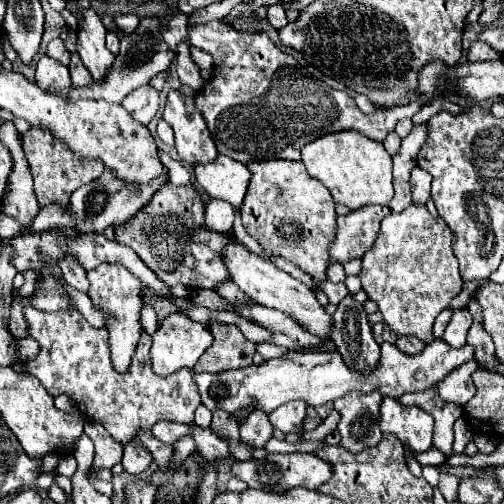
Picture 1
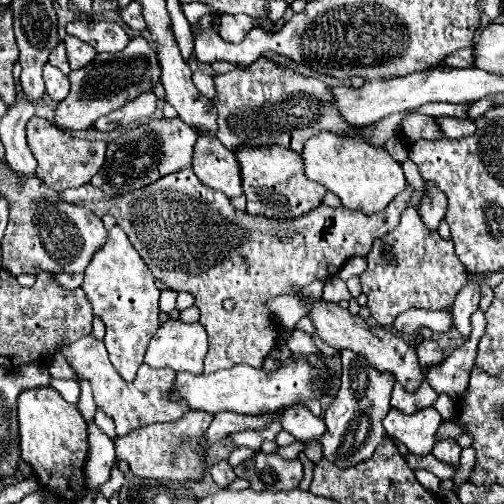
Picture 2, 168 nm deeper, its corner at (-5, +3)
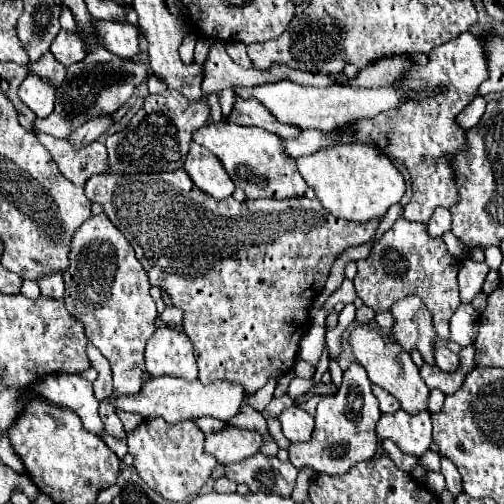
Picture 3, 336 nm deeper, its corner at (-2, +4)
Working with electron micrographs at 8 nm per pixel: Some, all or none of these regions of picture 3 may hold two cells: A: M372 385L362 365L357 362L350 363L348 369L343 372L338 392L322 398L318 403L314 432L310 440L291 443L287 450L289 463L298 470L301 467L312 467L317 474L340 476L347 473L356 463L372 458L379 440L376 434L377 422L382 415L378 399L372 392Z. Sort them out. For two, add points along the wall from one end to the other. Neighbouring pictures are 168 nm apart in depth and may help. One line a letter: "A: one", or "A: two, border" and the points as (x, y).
A: one

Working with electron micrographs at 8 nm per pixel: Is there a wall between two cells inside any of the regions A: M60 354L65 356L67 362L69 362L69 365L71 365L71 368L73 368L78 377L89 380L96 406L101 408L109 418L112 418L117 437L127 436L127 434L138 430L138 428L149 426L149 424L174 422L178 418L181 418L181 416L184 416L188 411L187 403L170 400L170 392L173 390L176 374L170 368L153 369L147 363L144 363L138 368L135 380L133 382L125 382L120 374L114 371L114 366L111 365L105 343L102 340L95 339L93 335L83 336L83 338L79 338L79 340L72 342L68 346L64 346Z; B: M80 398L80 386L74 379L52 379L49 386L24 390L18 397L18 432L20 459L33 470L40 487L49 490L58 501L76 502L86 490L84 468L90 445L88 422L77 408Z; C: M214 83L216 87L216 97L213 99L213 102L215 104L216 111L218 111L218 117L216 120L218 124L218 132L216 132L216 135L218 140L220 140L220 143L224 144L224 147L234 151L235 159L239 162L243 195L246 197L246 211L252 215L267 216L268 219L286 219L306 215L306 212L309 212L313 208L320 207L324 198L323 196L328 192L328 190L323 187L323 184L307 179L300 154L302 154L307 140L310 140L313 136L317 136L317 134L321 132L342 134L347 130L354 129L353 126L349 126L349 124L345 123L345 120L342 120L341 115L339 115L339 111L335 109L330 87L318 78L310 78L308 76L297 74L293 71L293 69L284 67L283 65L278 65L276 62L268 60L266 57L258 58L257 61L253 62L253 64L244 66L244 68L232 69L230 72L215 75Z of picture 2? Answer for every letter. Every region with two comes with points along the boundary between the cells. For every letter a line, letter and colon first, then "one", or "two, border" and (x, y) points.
A: one
B: two, border (49, 387), (52, 387), (67, 401), (76, 405)
C: two, border (234, 151), (242, 145), (263, 146), (279, 143), (299, 154)

